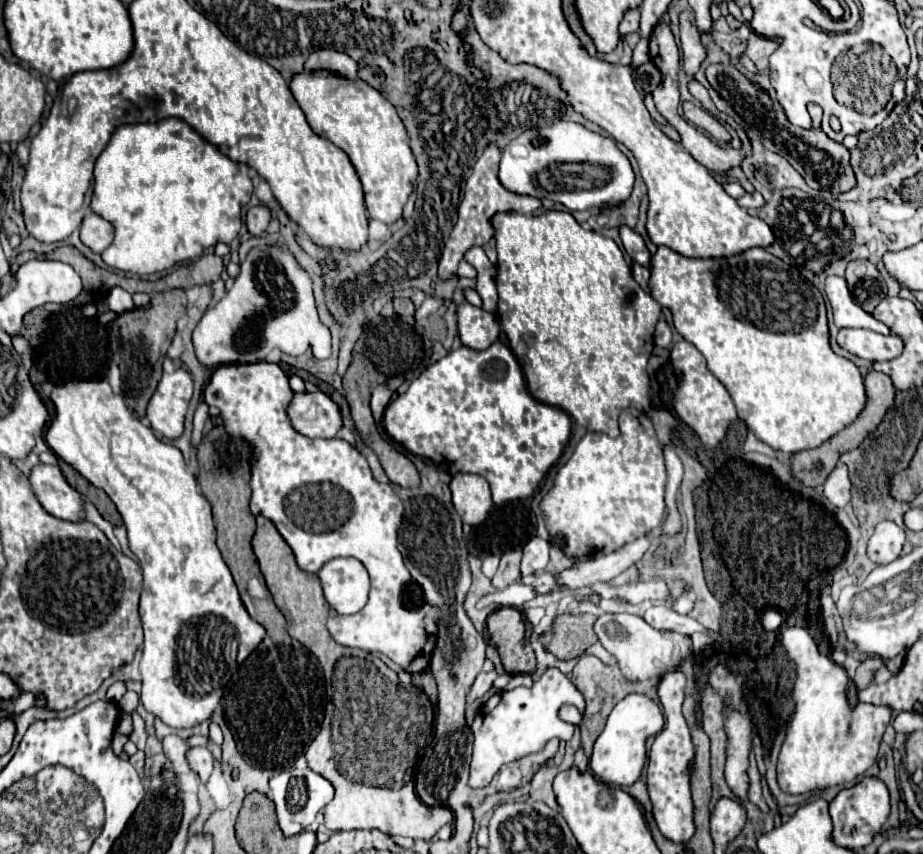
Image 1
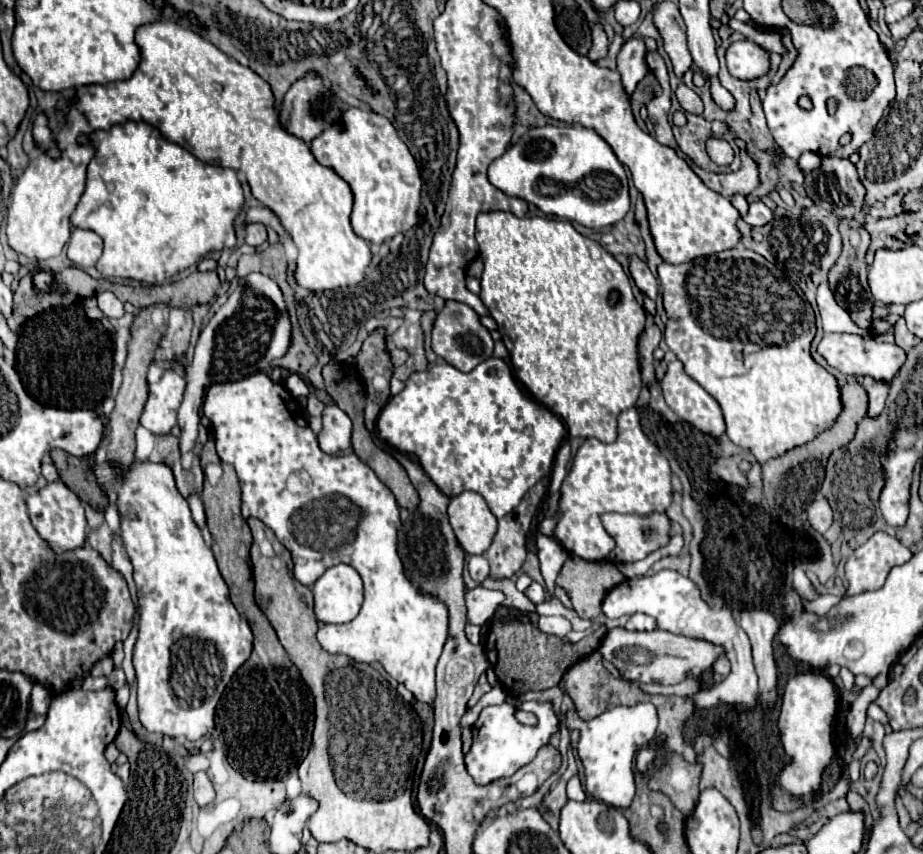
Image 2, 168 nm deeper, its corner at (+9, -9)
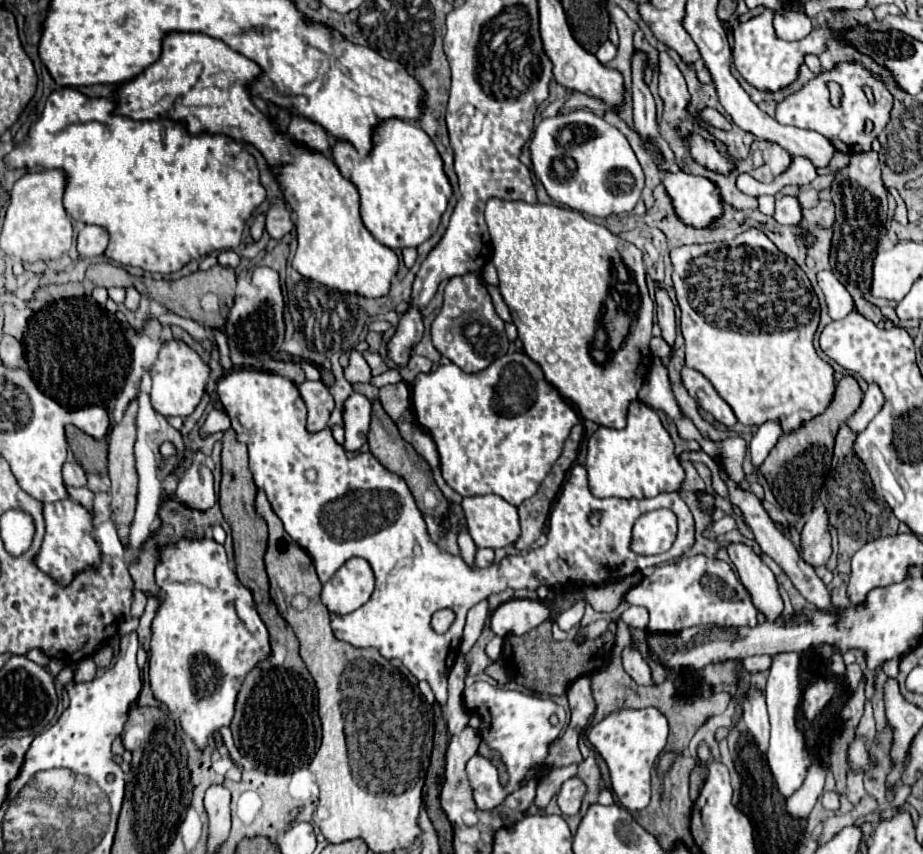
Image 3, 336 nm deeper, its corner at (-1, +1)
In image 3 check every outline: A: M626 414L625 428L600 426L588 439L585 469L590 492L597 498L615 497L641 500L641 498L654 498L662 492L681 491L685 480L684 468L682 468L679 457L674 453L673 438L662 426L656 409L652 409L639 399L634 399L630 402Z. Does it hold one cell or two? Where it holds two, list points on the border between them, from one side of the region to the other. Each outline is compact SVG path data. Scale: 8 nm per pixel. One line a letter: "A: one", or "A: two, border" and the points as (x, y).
A: one

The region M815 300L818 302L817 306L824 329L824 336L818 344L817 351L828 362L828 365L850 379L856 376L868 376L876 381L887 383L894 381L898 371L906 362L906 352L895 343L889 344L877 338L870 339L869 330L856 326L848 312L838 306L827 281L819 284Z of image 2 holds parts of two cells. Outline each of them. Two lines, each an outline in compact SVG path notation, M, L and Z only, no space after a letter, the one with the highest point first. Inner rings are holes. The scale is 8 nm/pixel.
M827 281L819 284L815 300L818 302L824 333L849 333L869 337L869 330L856 326L848 312L838 306Z
M824 333L817 348L818 354L828 362L828 365L842 374L853 379L858 377L870 377L876 381L891 383L898 371L906 362L906 352L895 343L889 344L883 340L849 333Z

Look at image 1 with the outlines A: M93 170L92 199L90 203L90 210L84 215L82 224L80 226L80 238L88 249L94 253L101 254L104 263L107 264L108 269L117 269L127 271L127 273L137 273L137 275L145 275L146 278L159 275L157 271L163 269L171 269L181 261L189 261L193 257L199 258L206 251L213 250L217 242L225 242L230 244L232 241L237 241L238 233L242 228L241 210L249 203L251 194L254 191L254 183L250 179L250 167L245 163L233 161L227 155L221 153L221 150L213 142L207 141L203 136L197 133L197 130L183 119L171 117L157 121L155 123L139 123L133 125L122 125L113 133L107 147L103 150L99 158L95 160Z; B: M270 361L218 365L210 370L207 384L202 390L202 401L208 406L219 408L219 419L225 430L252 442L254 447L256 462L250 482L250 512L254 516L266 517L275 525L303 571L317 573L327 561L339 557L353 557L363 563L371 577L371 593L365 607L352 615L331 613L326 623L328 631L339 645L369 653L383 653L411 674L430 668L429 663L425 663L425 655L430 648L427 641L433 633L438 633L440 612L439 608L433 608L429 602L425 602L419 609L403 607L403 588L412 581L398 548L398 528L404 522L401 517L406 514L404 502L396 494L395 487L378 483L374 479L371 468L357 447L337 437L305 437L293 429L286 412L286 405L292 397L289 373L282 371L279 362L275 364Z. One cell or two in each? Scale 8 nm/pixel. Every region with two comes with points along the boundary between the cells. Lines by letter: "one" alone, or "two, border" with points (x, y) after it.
A: two, border (90, 210), (106, 218), (114, 228), (112, 241), (99, 253)
B: one

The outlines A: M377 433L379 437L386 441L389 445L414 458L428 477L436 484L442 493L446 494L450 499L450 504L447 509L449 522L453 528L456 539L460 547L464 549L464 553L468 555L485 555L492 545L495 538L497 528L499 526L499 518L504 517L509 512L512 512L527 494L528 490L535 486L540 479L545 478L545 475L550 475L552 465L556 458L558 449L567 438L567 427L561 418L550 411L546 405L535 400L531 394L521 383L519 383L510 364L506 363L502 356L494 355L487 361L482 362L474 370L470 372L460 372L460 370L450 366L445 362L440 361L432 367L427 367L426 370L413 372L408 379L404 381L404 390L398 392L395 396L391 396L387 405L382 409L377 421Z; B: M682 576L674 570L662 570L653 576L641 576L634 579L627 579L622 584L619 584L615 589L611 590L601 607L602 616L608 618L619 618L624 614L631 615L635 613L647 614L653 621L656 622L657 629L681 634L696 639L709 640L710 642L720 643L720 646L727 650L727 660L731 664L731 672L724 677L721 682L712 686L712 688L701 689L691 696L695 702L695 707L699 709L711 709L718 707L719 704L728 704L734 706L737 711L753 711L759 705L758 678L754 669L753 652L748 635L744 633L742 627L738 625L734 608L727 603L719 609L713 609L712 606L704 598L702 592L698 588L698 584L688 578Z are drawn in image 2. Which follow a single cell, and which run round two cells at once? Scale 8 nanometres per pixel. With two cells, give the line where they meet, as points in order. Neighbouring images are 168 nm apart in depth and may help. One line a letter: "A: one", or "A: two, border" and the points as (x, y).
A: two, border (451, 498), (463, 490), (475, 491), (483, 498), (488, 509), (498, 519)
B: one

